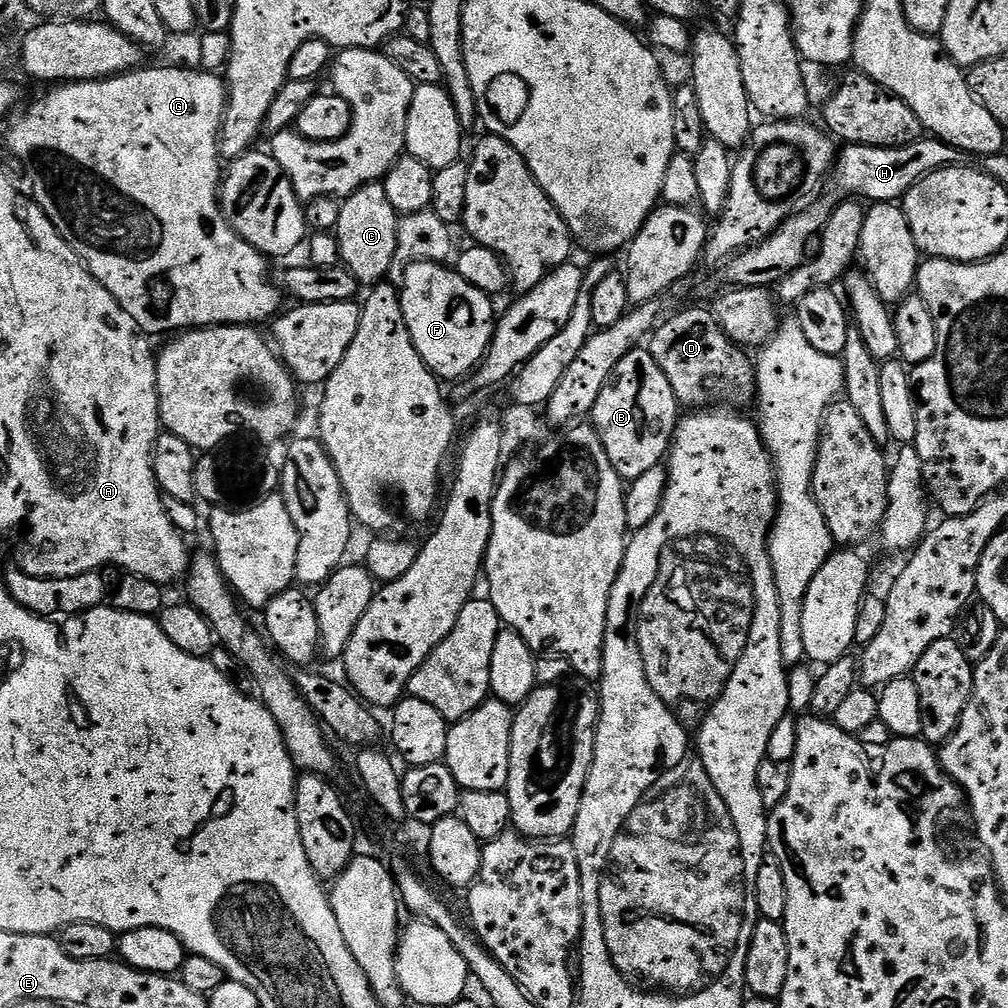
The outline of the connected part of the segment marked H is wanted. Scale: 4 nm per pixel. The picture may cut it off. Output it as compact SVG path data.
M921 138L906 146L875 148L865 144L844 144L830 173L830 184L841 188L844 194L872 204L890 204L903 201L904 195L922 178L943 168L965 163L965 153L951 148L945 140Z

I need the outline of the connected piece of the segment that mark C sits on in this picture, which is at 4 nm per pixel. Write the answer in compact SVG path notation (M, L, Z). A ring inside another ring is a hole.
M383 183L364 184L356 192L343 197L334 235L340 247L341 261L356 279L357 285L378 284L388 276L396 253L397 219L398 213L394 206L390 206Z

